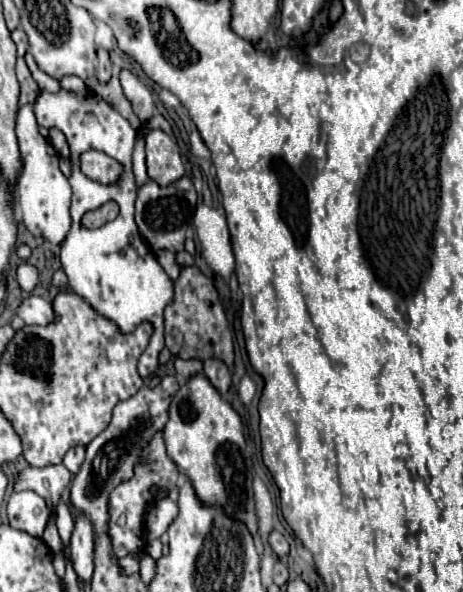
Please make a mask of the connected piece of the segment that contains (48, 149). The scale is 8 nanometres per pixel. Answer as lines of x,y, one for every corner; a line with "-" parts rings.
27,104
19,110
17,114
17,140
19,140
19,150
21,150
21,164
23,168
19,170
17,178
17,192
19,192
19,208
23,214
23,224
33,236
41,236
53,244
61,244
71,228
71,216
69,216
69,204
71,204
71,186
63,172
59,170
59,156
53,150
53,146
39,134
39,126
33,114
33,104

